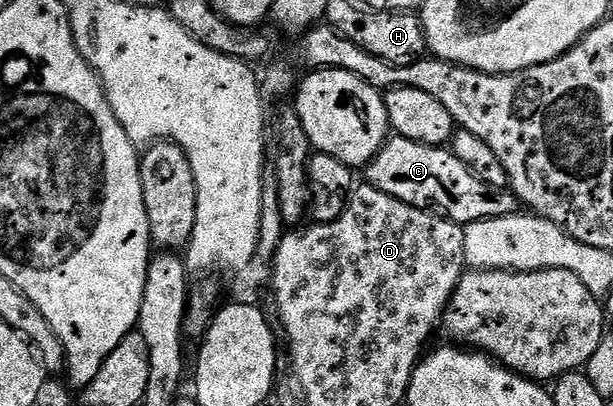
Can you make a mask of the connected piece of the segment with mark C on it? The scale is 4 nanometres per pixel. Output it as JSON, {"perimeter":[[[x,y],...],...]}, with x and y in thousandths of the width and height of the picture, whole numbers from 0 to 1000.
{"perimeter":[[[641,333],[626,365],[602,399],[597,416],[599,451],[607,461],[623,468],[623,478],[636,478],[656,498],[662,498],[677,512],[697,512],[719,532],[729,532],[732,542],[747,554],[780,547],[793,537],[819,537],[821,532],[840,532],[845,522],[845,495],[834,463],[814,463],[790,448],[746,389],[739,372],[719,360],[710,365],[688,350],[669,350],[662,340]]]}

